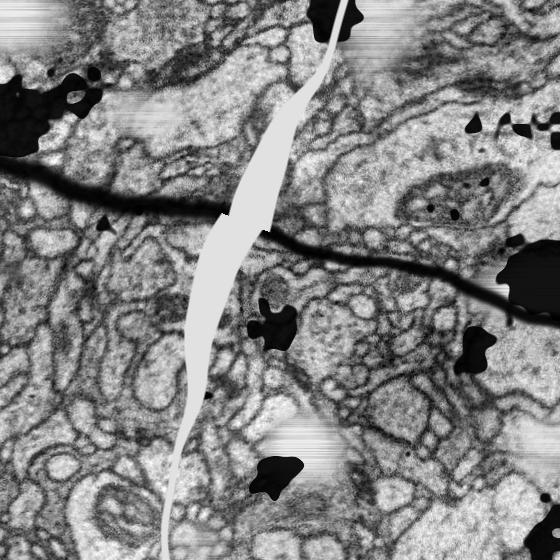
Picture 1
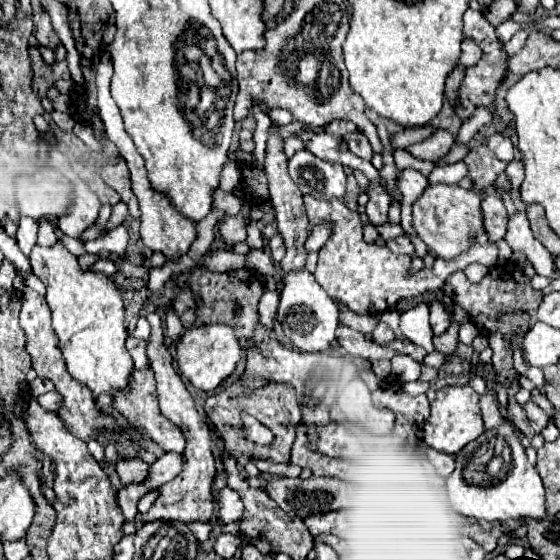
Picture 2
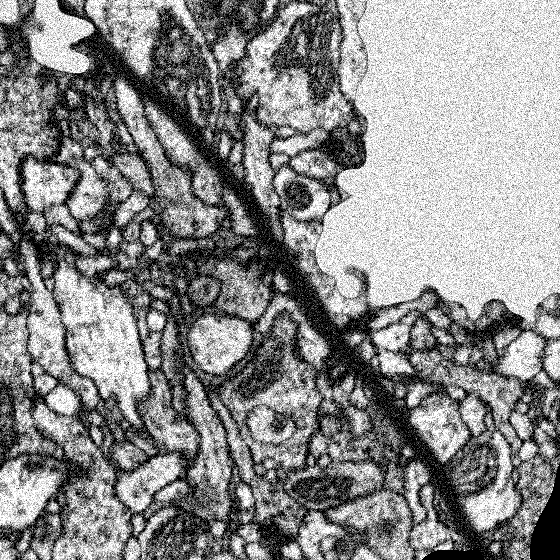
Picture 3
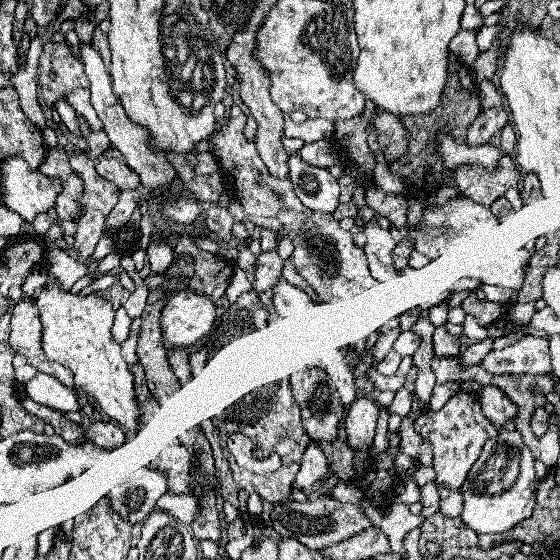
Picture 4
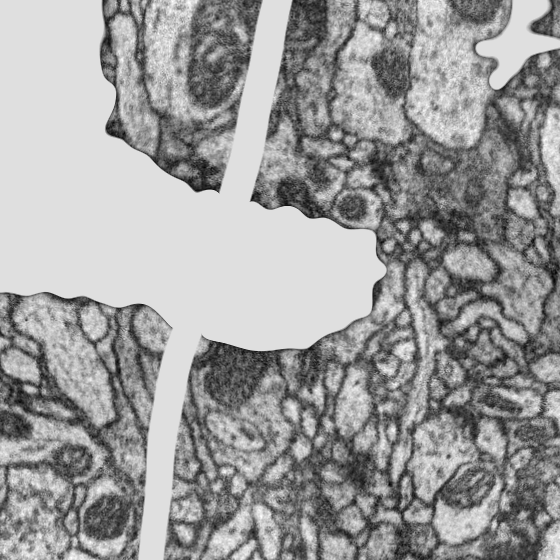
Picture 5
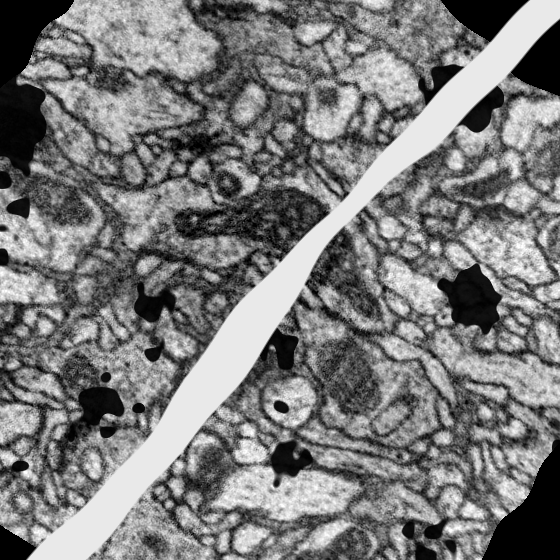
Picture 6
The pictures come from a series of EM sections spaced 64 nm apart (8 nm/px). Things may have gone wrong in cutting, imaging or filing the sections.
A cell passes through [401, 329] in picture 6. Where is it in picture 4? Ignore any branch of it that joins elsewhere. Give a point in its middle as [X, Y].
[315, 466]

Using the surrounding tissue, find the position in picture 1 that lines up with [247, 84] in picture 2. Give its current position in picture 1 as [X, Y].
[476, 235]

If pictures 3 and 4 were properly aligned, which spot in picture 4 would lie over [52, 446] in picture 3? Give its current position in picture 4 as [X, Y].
[40, 432]

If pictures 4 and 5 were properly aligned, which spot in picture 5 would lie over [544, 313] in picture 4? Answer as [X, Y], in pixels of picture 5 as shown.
[556, 362]

